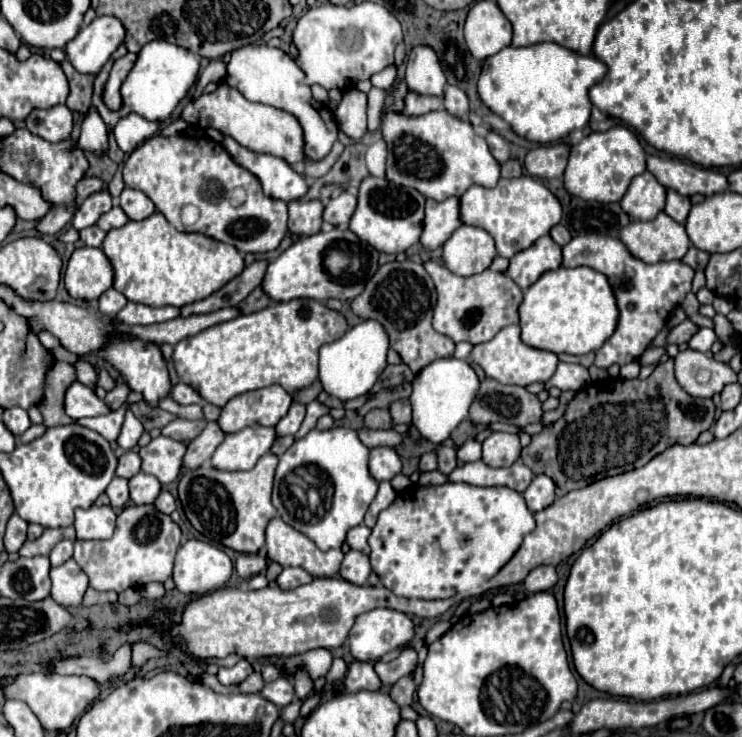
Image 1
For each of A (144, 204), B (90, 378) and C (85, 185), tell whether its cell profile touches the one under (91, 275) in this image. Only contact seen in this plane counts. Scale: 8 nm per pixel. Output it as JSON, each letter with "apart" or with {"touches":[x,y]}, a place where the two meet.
{"A":"apart","B":"apart","C":"apart"}

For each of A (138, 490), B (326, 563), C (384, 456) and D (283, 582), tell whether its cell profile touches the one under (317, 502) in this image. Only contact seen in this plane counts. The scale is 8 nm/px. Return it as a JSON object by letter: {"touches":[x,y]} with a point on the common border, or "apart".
{"A":"apart","B":{"touches":[305,535]},"C":{"touches":[368,468]},"D":"apart"}

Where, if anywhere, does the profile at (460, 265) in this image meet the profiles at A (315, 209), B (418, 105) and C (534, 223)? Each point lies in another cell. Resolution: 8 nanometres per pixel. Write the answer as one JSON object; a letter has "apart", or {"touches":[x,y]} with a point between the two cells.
{"A":"apart","B":"apart","C":{"touches":[486,231]}}

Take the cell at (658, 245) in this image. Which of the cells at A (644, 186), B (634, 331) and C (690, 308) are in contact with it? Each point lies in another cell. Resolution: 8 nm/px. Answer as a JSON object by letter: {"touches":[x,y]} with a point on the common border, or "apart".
{"A":{"touches":[649,219]},"B":{"touches":[641,259]},"C":"apart"}

